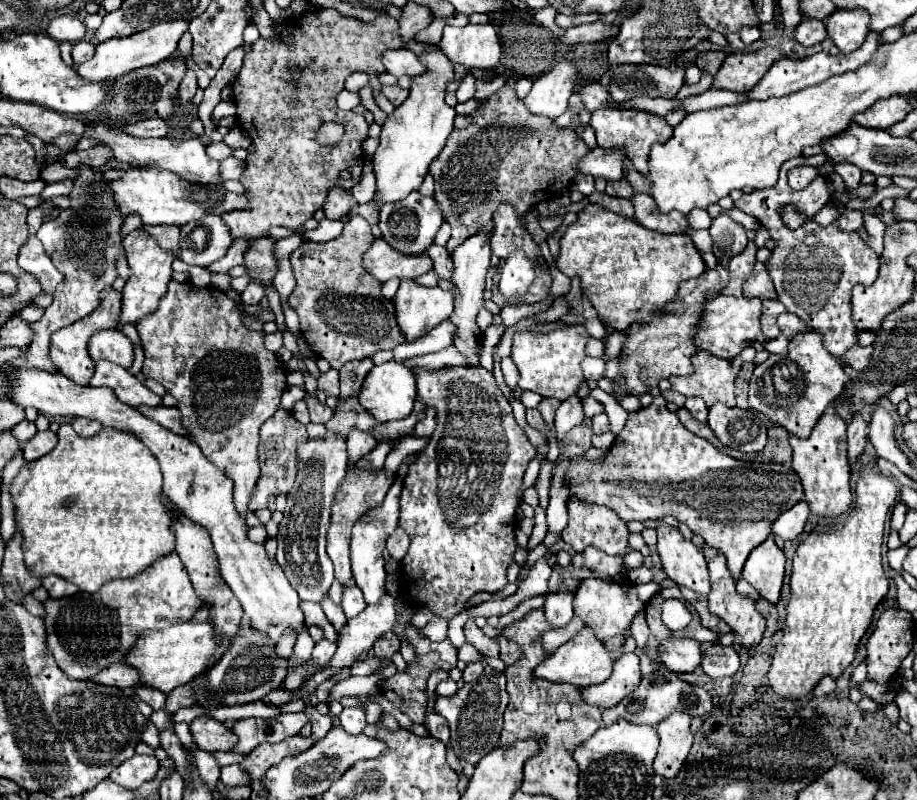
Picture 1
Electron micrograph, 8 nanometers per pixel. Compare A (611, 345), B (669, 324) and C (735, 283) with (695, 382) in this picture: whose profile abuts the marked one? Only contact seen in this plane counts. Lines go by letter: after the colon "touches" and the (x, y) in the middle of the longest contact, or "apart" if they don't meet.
A: apart
B: touches (689, 373)
C: apart

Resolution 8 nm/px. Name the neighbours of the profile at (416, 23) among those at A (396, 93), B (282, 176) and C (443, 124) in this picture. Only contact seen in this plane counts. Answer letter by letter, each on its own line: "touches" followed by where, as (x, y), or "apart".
A: apart
B: touches (398, 33)
C: touches (427, 51)

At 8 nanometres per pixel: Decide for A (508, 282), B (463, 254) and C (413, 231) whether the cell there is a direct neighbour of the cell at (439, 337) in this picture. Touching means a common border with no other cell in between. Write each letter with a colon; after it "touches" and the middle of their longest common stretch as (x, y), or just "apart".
A: apart
B: touches (453, 330)
C: apart

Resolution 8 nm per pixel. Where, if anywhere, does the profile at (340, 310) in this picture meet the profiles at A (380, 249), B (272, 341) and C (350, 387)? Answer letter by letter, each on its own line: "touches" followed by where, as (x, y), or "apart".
A: touches (364, 268)
B: apart
C: touches (354, 359)

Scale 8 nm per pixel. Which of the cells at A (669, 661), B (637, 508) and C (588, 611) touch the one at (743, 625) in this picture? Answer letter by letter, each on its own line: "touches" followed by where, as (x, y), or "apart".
A: apart
B: touches (726, 566)
C: apart

